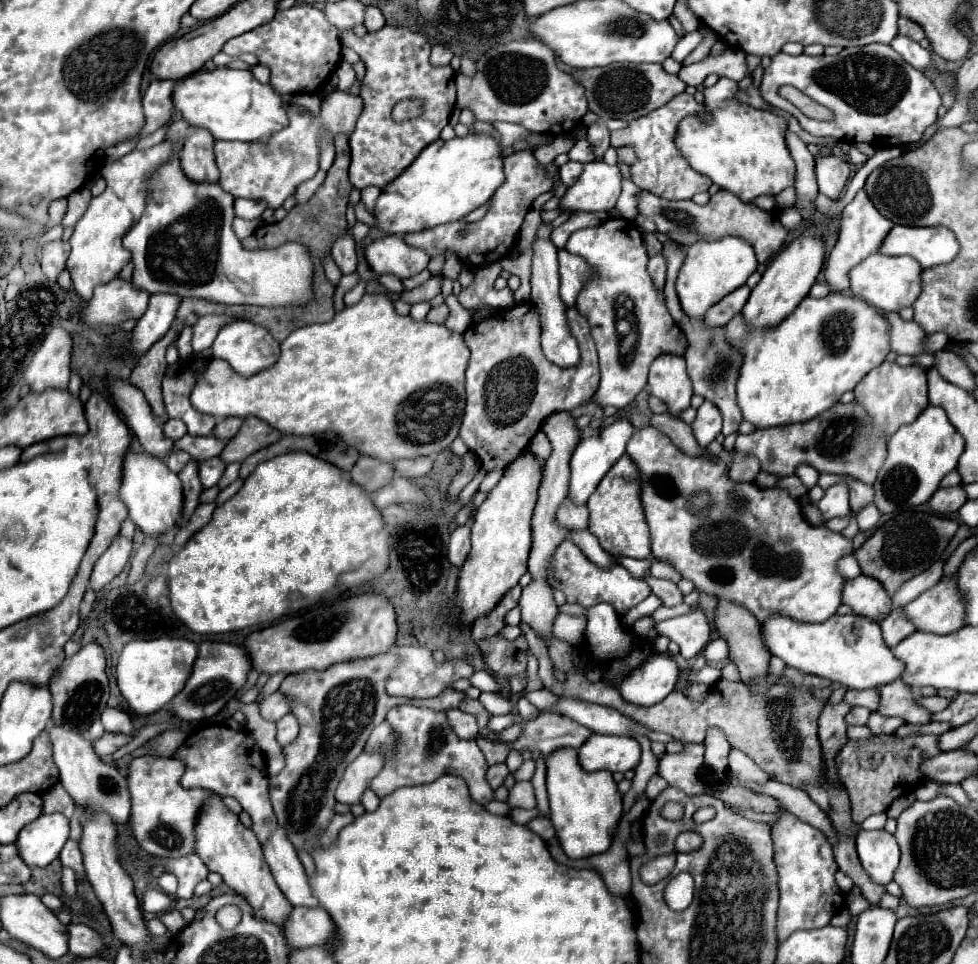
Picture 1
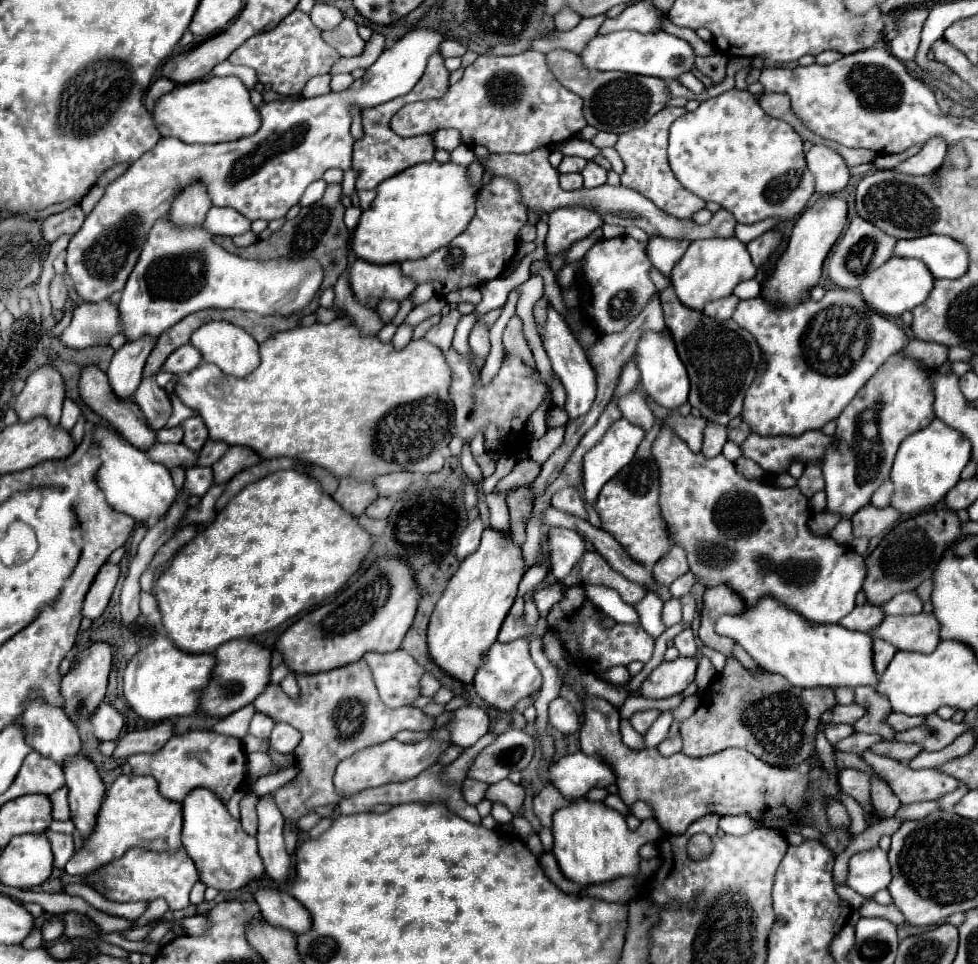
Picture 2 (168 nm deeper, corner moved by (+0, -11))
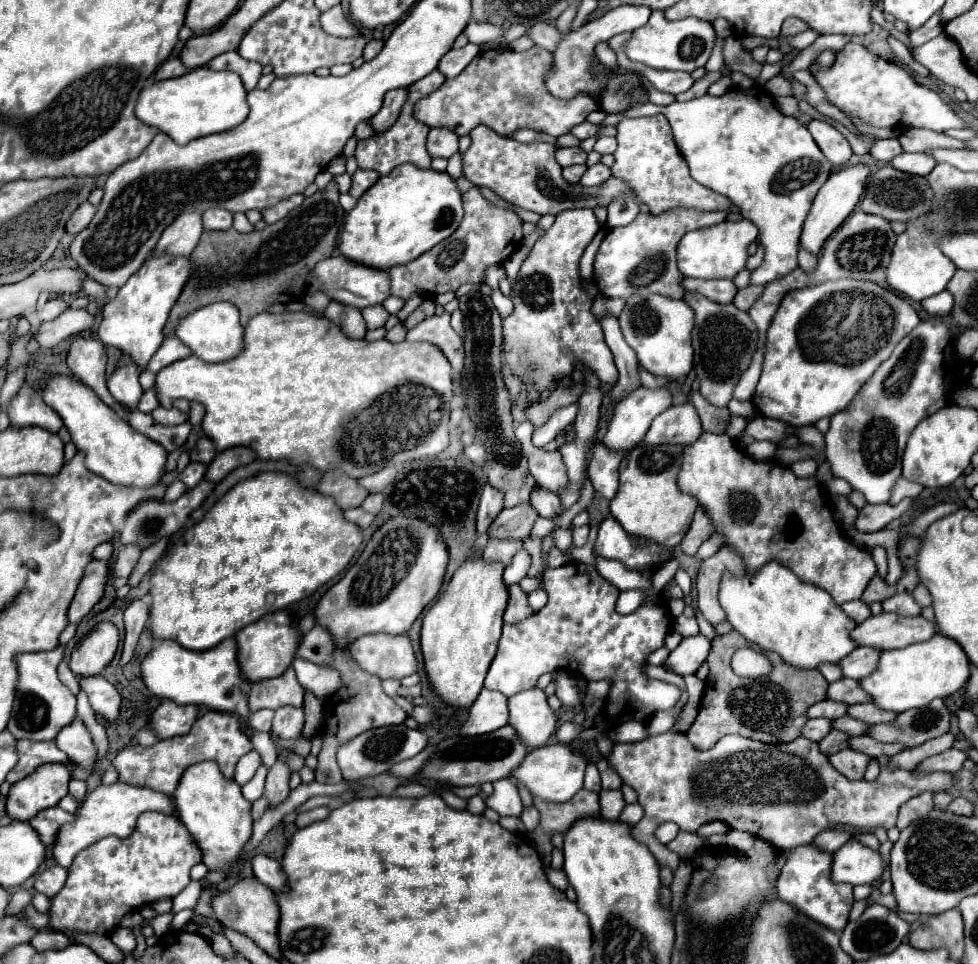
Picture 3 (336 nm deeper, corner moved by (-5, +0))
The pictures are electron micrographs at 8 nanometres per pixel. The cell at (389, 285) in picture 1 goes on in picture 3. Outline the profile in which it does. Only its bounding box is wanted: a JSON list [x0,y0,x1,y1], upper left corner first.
[362,304,390,330]

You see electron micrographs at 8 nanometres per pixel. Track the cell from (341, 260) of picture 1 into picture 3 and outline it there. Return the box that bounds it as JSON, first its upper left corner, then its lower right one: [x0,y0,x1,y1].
[324,302,366,338]

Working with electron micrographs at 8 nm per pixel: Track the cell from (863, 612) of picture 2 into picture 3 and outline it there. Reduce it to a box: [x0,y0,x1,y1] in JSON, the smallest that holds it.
[840,600,870,624]

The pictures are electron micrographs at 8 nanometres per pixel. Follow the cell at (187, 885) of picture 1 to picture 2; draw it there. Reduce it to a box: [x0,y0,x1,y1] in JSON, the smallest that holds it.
[89,849,199,911]

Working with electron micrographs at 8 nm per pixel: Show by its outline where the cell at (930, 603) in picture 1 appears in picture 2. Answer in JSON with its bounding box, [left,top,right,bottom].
[871,613,941,653]

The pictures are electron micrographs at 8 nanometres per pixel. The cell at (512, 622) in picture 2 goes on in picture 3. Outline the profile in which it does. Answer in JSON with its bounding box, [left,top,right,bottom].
[504,584,532,624]

